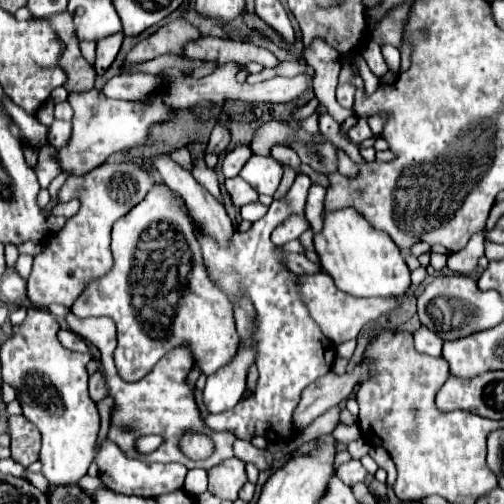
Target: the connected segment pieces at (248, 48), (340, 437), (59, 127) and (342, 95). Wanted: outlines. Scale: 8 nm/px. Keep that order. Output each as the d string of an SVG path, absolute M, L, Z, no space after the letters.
M203 37L197 43L189 43L187 55L191 59L201 59L201 61L217 59L219 63L225 63L225 61L251 63L251 61L255 61L267 69L279 65L277 57L267 49L255 47L245 41L227 41L227 39L219 39L219 37Z
M337 425L335 431L333 431L333 435L335 435L337 441L347 443L347 441L355 441L355 439L359 439L359 437L361 437L361 431L359 431L357 425Z
M55 119L47 131L47 141L55 149L61 149L61 145L67 145L67 137L71 137L71 121Z
M339 83L337 85L337 101L339 101L339 105L351 109L353 101L355 101L355 91L357 91L357 87L351 85L351 83Z

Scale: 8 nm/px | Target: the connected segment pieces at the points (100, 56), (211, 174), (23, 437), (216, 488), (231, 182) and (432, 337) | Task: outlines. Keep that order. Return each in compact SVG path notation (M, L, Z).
M115 33L111 37L97 41L97 59L95 59L97 75L103 75L107 71L107 67L115 61L119 47L121 47L121 41L123 41L123 33Z
M195 161L193 177L195 177L207 191L211 191L213 197L215 197L219 203L223 203L223 201L221 201L221 191L219 191L219 183L217 183L215 171L203 171L203 161Z
M23 415L9 417L9 435L11 435L11 459L25 469L39 459L41 435L33 423Z
M231 457L209 471L209 491L221 499L235 501L239 489L247 483L245 463L237 457Z
M233 177L233 179L225 179L225 187L235 203L235 207L243 207L247 203L253 203L257 201L257 191L247 183L243 181L241 177Z
M421 325L413 335L415 335L415 347L421 353L427 353L427 355L433 355L433 357L439 357L441 355L443 339L435 331L431 331L425 325Z

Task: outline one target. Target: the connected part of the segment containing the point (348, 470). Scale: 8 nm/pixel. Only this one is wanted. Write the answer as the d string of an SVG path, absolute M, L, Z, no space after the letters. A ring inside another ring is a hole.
M351 459L351 461L343 463L343 465L339 465L339 467L337 467L337 471L335 471L335 475L337 475L345 485L353 487L353 485L357 485L357 483L363 483L363 481L365 481L367 471L365 471L365 467L361 465L361 461Z

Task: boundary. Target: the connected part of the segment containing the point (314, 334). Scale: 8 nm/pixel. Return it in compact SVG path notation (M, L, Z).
M299 175L295 179L293 187L287 191L287 195L283 199L275 199L269 205L269 211L265 217L255 221L247 233L237 231L233 235L229 247L215 245L215 241L211 241L211 237L203 235L195 229L195 235L201 243L203 259L205 259L211 279L213 281L219 279L217 285L229 299L233 299L233 295L247 293L255 305L257 315L259 315L259 331L257 331L259 381L257 381L257 389L249 399L243 399L233 409L227 409L217 415L207 415L205 421L213 431L231 429L239 439L247 439L247 441L251 441L251 437L257 433L265 435L269 441L291 439L291 435L293 435L291 411L299 403L301 391L311 381L329 373L331 365L335 361L335 345L321 333L319 325L315 321L311 321L307 305L301 301L299 283L297 283L299 277L295 273L291 273L287 269L287 265L283 263L285 251L287 253L304 253L304 249L306 252L314 249L312 229L309 228L299 239L281 247L273 245L269 239L271 231L277 225L281 225L287 217L305 215L309 187L311 187L309 177Z

